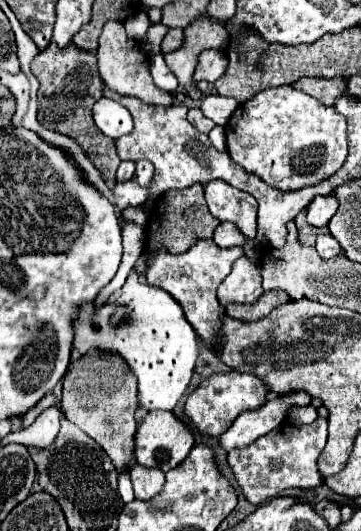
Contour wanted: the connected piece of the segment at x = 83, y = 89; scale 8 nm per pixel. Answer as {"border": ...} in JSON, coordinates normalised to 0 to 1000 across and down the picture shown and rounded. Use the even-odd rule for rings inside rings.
{"border":[[[141,79],[125,94],[114,94],[91,109],[86,136],[91,136],[91,143],[102,143],[102,151],[114,158],[108,173],[102,173],[108,230],[147,249],[163,249],[163,252],[180,252],[180,256],[213,264],[213,271],[230,279],[230,286],[258,305],[258,313],[280,324],[285,339],[302,350],[313,350],[319,324],[335,305],[324,294],[324,282],[319,282],[319,264],[291,260],[291,252],[280,252],[280,245],[269,245],[269,237],[258,237],[258,222],[252,222],[252,200],[285,181],[280,177],[285,154],[269,136],[269,109],[252,98],[219,94],[202,83],[180,94],[169,94],[163,87],[152,87],[152,79]]]}

